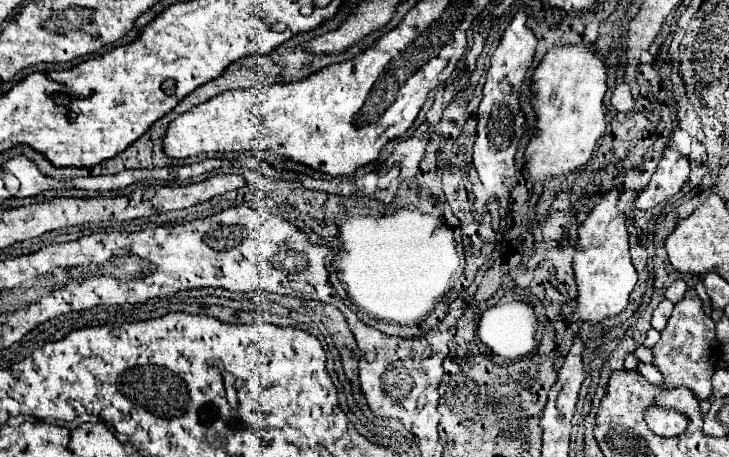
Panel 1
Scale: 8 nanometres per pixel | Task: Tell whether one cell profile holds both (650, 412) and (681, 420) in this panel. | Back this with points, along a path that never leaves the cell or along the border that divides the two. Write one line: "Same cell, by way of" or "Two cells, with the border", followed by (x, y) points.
Same cell, by way of (666, 419)

